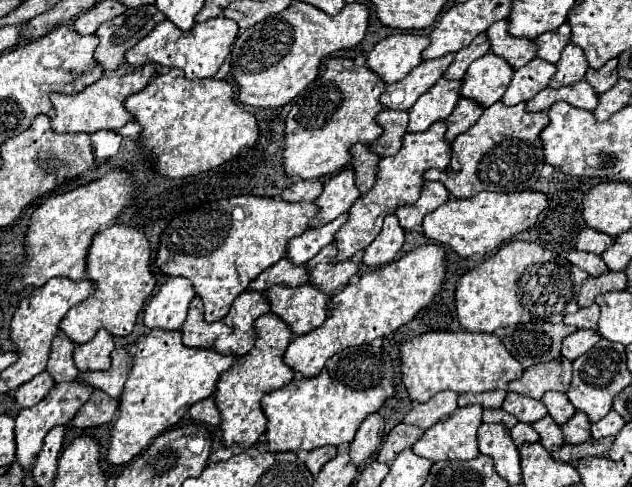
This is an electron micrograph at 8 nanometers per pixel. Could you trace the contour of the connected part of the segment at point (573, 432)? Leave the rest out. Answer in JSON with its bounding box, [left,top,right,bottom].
[562,411,592,443]

